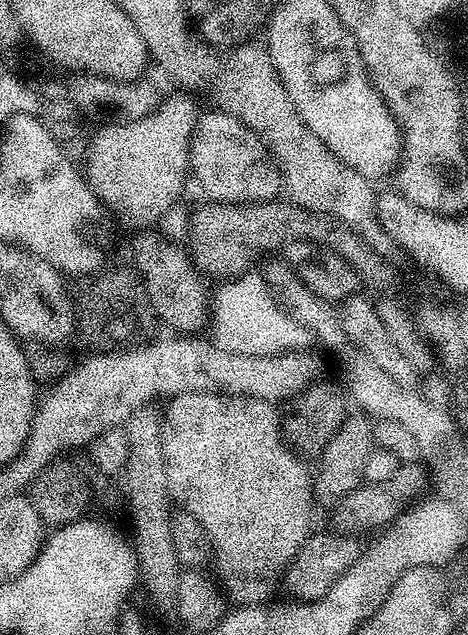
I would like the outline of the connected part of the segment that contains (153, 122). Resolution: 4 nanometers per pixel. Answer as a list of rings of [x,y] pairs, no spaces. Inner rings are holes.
[[[175,91],[172,97],[164,96],[159,108],[145,119],[104,124],[87,149],[87,184],[95,190],[99,202],[132,225],[132,230],[154,226],[183,197],[191,168],[191,137],[201,114],[191,97]]]

